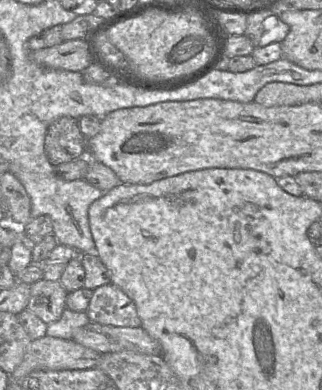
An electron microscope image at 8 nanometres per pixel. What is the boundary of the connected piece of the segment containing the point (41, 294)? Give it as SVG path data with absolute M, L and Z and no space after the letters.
M40 280L30 286L28 309L47 324L58 321L67 307L68 291L60 281Z

